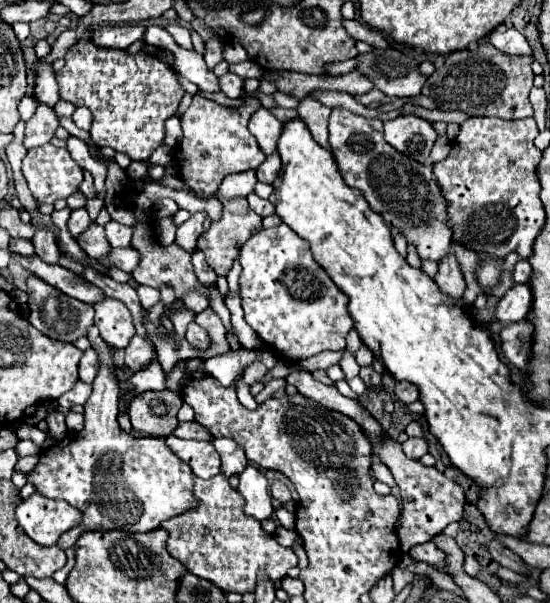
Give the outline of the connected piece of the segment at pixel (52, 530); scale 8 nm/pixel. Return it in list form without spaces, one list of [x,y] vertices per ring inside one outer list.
[[[32,494],[16,508],[24,532],[40,546],[54,546],[58,538],[82,522],[82,512],[62,500]]]

